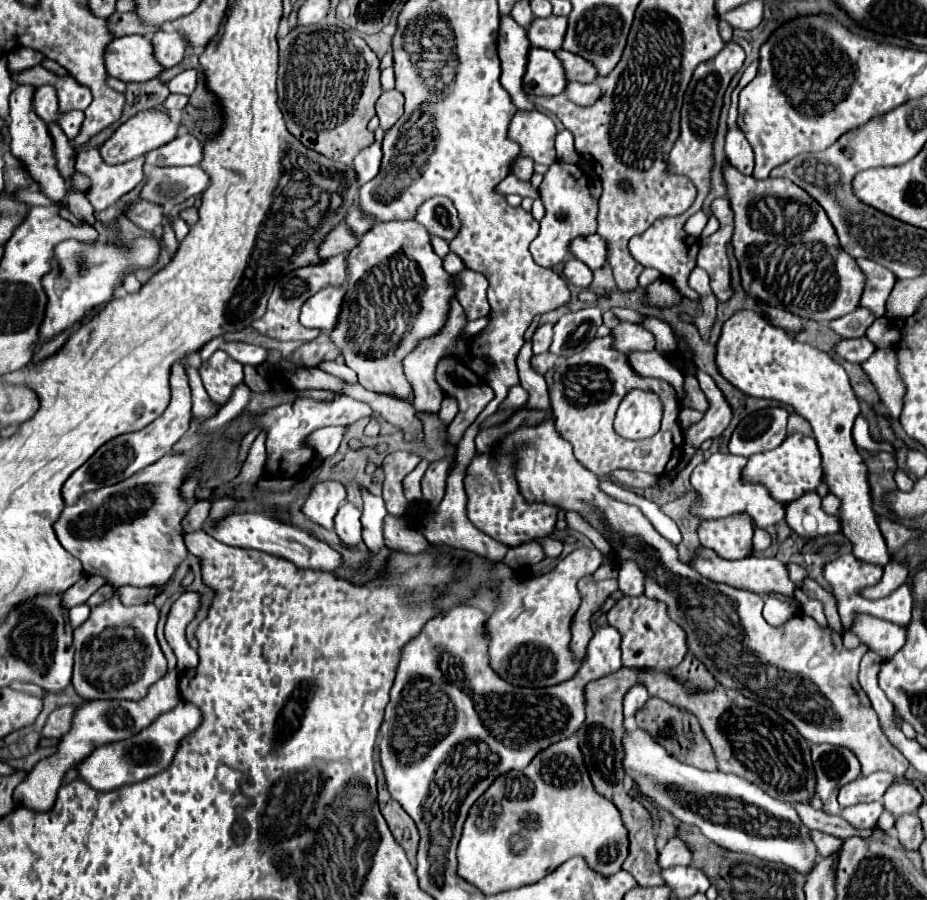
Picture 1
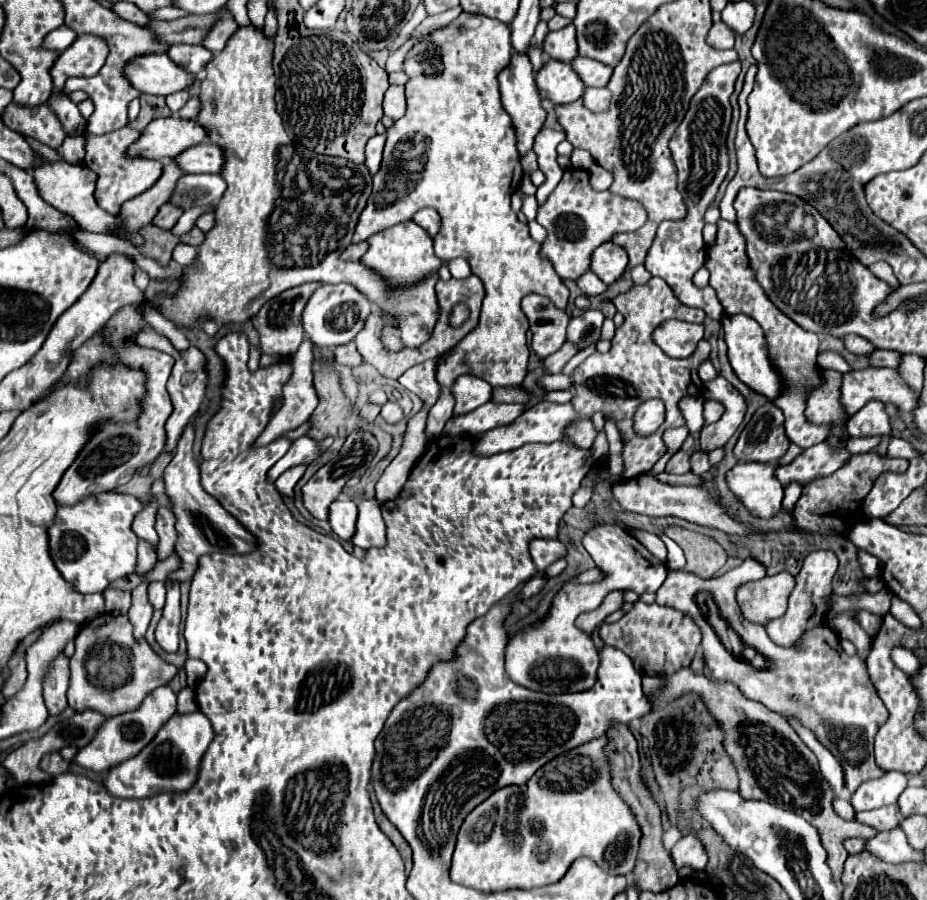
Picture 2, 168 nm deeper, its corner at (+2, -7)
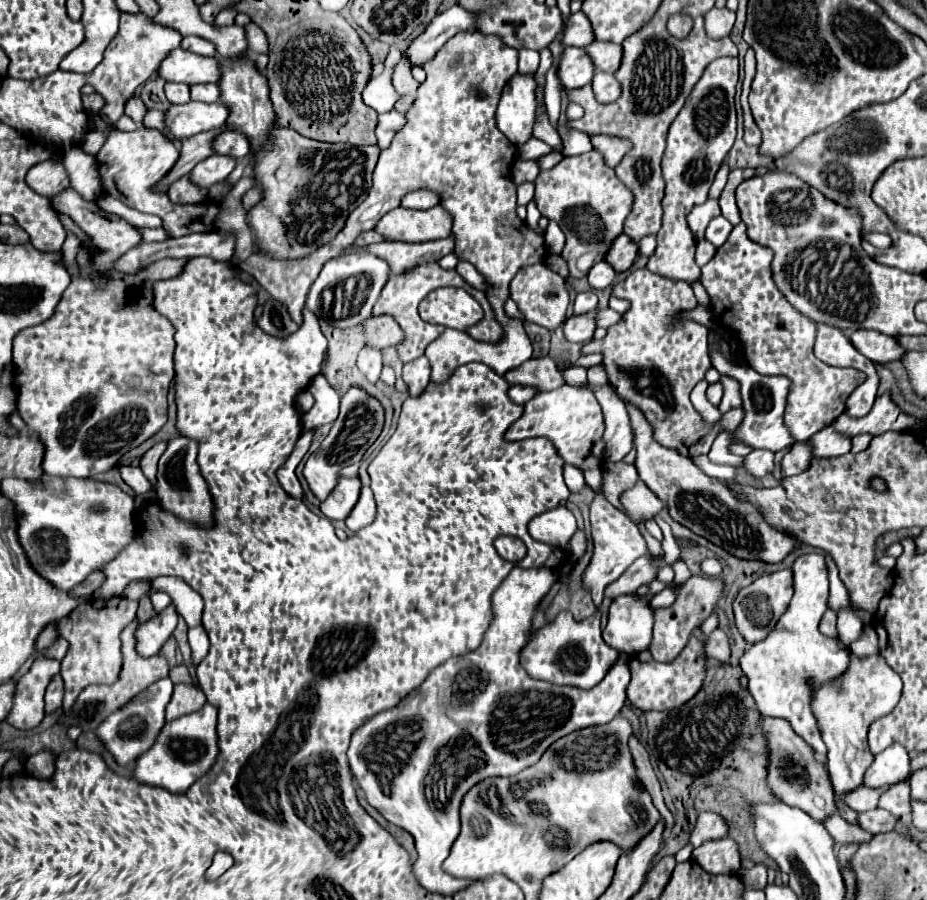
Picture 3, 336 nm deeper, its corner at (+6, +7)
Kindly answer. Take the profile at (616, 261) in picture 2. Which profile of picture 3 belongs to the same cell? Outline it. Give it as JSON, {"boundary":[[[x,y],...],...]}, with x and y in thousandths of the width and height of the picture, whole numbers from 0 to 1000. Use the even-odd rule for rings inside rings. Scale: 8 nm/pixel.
{"boundary":[[[671,260],[662,267],[658,280],[654,282],[654,291],[662,293],[662,300],[667,302],[675,302],[686,291],[686,284],[688,284],[688,271],[680,267],[675,260]]]}

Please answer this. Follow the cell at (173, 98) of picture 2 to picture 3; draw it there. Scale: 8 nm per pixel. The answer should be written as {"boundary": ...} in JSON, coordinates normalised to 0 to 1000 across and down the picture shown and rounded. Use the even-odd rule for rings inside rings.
{"boundary":[[[179,91],[177,102],[179,102],[179,109],[186,116],[201,116],[201,113],[205,113],[205,96],[201,96],[201,93]]]}

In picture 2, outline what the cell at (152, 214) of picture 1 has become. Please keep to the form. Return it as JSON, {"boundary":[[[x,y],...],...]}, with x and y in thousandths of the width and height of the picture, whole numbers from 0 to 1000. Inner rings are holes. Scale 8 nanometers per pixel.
{"boundary":[[[175,227],[173,233],[170,233],[170,238],[166,240],[164,249],[170,251],[170,253],[175,253],[175,256],[186,256],[186,251],[192,247],[194,238],[196,238],[196,231],[186,229],[186,227]]]}

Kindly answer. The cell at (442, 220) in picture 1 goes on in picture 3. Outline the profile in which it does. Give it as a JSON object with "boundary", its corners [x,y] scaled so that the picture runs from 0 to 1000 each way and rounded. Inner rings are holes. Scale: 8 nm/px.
{"boundary":[[[447,211],[440,218],[434,218],[434,231],[442,233],[462,233],[468,227],[472,227],[472,216],[464,211]]]}

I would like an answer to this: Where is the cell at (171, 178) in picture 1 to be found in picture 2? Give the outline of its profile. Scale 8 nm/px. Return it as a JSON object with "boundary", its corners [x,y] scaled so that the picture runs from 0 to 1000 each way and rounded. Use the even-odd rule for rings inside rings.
{"boundary":[[[198,193],[188,207],[188,218],[183,218],[183,227],[207,231],[216,229],[222,231],[231,227],[244,211],[244,202],[237,193]]]}

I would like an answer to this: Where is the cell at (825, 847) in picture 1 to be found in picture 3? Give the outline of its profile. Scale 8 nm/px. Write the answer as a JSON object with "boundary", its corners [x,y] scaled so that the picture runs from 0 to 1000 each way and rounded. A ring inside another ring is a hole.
{"boundary":[[[951,898],[939,900],[939,902],[930,902],[928,904],[928,920],[941,924],[941,927],[951,927],[958,922],[964,922],[964,916],[969,916],[969,907],[960,907],[958,902],[951,902]]]}

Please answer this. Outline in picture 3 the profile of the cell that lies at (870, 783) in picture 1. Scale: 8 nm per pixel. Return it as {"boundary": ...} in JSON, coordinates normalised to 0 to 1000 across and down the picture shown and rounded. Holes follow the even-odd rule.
{"boundary":[[[962,827],[954,836],[945,838],[945,844],[939,849],[932,862],[932,871],[947,876],[947,873],[962,873],[973,869],[982,862],[982,840],[973,827]]]}

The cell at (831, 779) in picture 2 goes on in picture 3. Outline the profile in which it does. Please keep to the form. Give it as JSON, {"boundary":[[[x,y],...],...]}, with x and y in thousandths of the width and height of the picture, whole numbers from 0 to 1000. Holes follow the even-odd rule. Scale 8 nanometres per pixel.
{"boundary":[[[867,616],[859,620],[854,629],[857,664],[852,676],[846,680],[833,704],[824,713],[811,718],[800,729],[798,738],[807,753],[807,767],[816,776],[820,791],[824,796],[850,800],[852,807],[857,807],[857,813],[861,813],[861,818],[865,818],[878,831],[880,840],[889,842],[891,827],[887,824],[880,796],[874,787],[874,776],[878,764],[885,764],[887,760],[893,760],[913,747],[917,738],[917,724],[906,711],[882,702],[882,691],[893,678],[893,633],[885,622],[889,622],[887,616]]]}

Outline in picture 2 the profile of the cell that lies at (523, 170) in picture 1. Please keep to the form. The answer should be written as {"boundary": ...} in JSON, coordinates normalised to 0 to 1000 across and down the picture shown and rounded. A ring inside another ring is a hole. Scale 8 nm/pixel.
{"boundary":[[[552,60],[550,71],[537,82],[537,93],[539,93],[542,118],[550,127],[550,131],[554,136],[554,142],[557,142],[559,169],[561,169],[561,173],[567,173],[567,169],[574,164],[576,151],[583,147],[583,142],[585,142],[585,138],[589,133],[589,124],[583,118],[583,104],[578,100],[576,78],[574,78],[574,71],[572,71],[570,62],[567,60]]]}

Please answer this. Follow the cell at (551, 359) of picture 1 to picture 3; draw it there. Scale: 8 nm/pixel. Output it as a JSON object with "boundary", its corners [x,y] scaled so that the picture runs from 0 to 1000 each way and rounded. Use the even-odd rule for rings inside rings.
{"boundary":[[[643,342],[641,347],[632,347],[632,349],[628,349],[628,351],[615,351],[615,353],[611,356],[611,360],[608,360],[611,378],[615,378],[615,380],[626,380],[626,382],[636,380],[639,373],[641,373],[641,367],[643,367],[643,347],[645,347],[645,342]]]}

